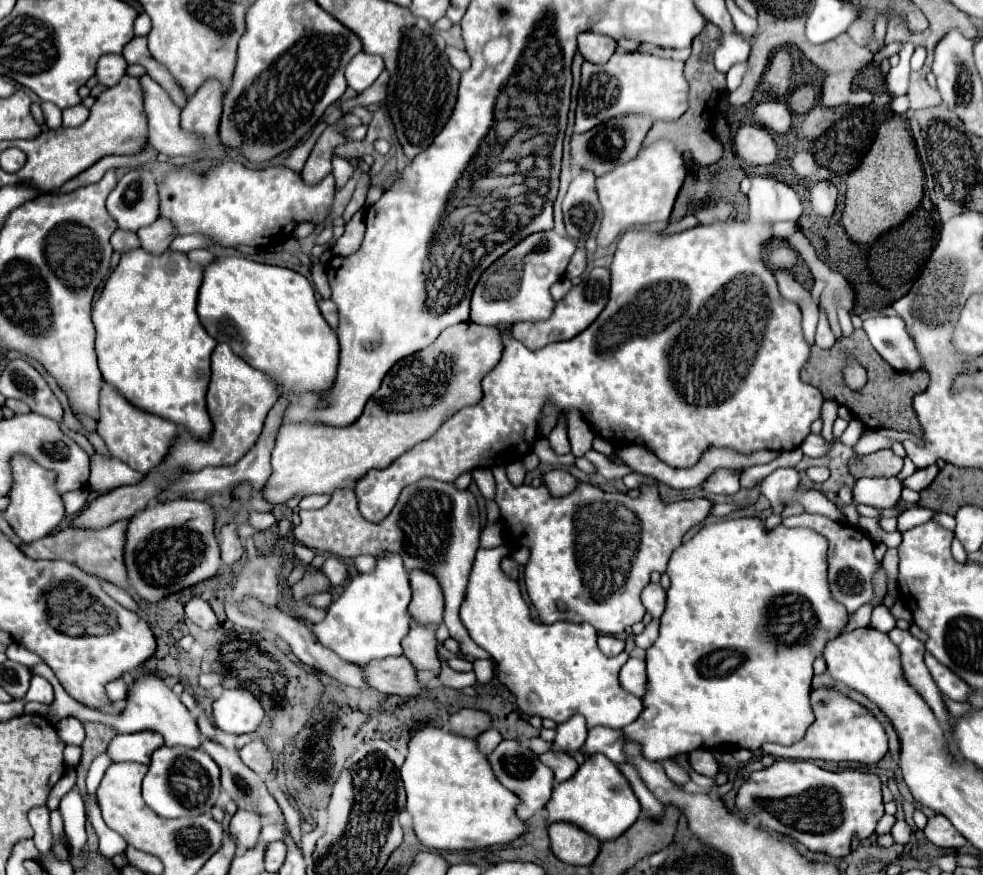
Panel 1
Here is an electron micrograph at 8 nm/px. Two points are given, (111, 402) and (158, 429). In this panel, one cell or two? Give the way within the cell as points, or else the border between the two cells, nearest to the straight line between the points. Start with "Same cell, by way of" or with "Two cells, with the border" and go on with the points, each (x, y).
Same cell, by way of (152, 421)

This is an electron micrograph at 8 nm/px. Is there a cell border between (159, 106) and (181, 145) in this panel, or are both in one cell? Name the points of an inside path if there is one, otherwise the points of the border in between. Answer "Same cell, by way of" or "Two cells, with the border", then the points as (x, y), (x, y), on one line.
Same cell, by way of (166, 130)

